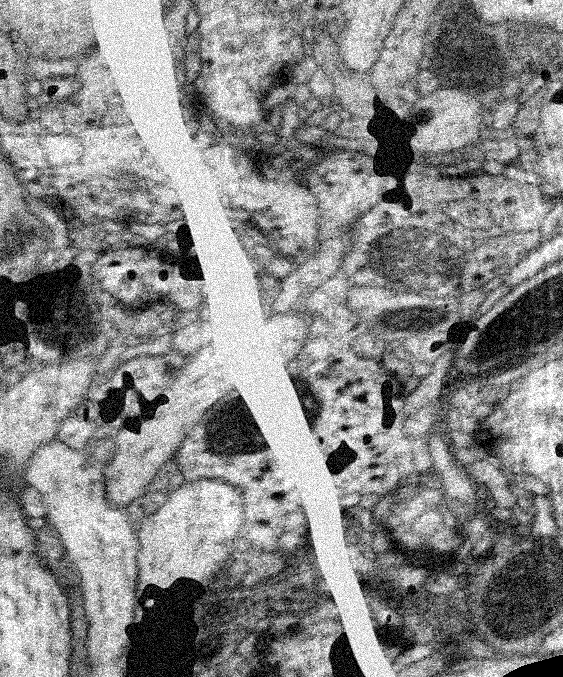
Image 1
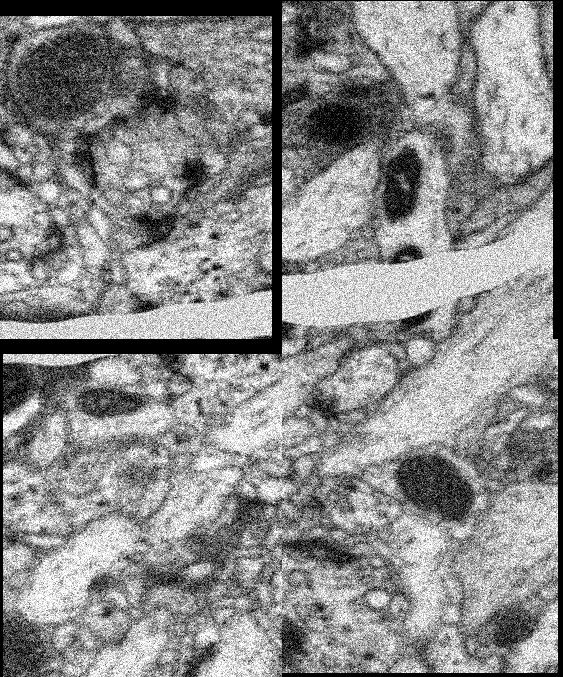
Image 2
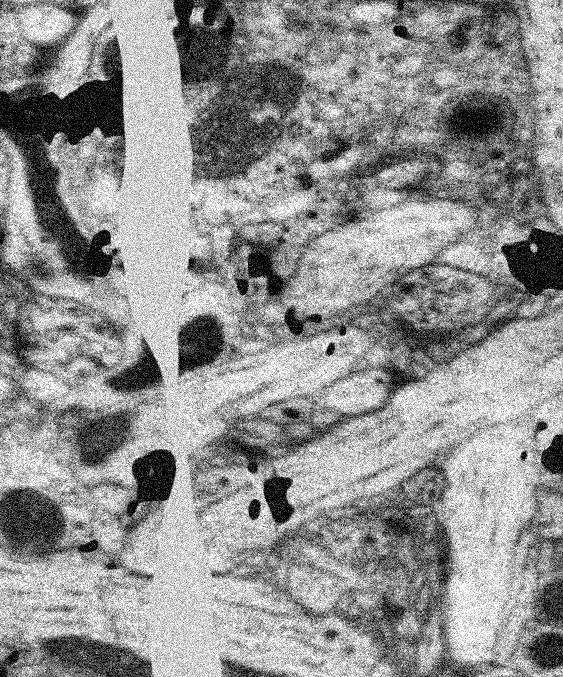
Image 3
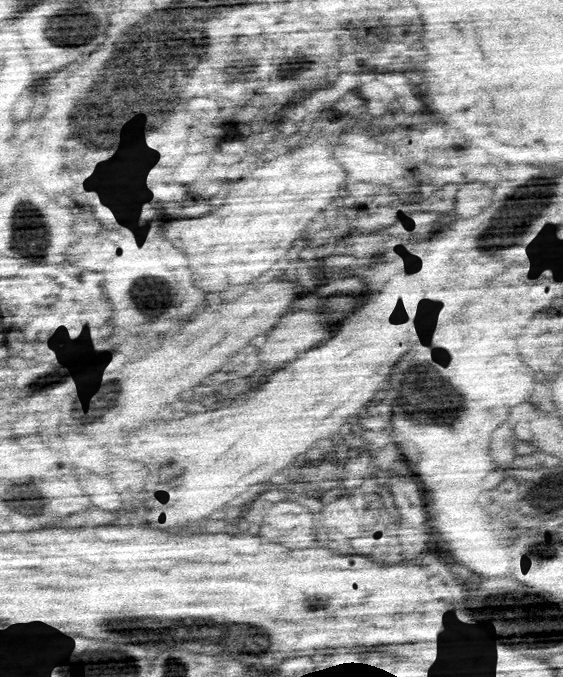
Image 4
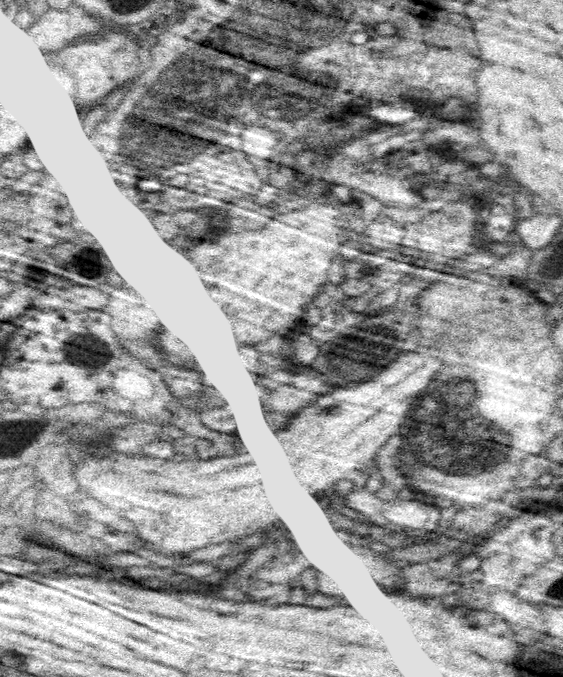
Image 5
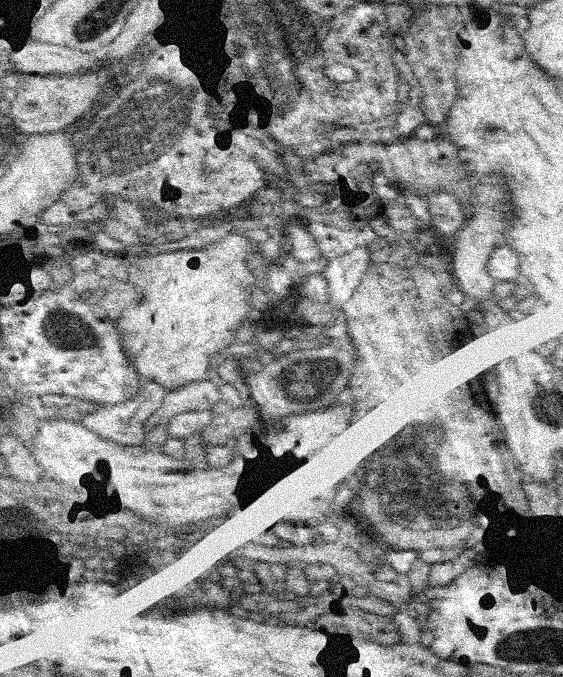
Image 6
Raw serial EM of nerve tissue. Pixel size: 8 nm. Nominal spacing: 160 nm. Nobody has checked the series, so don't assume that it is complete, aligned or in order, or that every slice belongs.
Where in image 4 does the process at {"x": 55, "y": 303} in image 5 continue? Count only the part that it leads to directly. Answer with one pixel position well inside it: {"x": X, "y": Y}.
{"x": 91, "y": 252}

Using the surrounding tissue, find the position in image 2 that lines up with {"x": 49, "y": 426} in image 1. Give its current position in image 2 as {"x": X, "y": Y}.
{"x": 439, "y": 373}

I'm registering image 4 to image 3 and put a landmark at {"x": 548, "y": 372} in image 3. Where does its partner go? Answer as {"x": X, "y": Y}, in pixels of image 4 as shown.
{"x": 493, "y": 278}

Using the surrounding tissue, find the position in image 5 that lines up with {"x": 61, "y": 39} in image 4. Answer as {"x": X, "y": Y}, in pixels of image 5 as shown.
{"x": 115, "y": 54}

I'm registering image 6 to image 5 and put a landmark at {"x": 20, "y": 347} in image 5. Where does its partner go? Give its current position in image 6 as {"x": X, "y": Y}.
{"x": 4, "y": 323}

